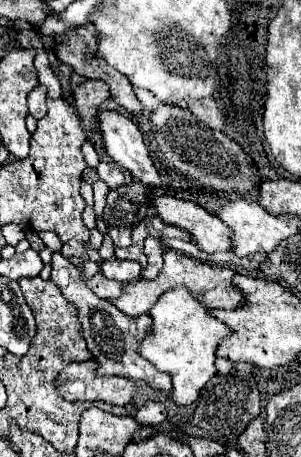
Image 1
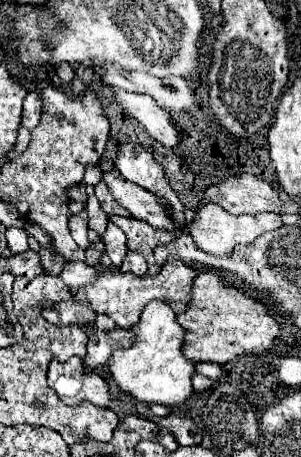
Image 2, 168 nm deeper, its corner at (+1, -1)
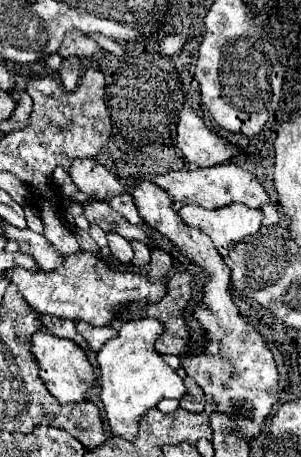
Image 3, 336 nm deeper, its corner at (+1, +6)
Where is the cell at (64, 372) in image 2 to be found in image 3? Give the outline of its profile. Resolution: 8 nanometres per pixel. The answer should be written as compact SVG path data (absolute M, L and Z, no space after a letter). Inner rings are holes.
M35 332L31 336L31 352L35 362L39 364L39 378L59 402L81 402L85 392L95 386L95 372L85 352L73 340L57 338L49 332Z

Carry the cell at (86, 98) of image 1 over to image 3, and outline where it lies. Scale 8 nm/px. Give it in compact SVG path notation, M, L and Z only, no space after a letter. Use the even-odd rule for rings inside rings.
M69 56L69 58L63 60L61 68L57 70L59 76L61 76L63 88L65 88L67 92L75 90L75 86L77 86L77 80L79 80L79 64L81 64L81 62L79 62L77 56Z

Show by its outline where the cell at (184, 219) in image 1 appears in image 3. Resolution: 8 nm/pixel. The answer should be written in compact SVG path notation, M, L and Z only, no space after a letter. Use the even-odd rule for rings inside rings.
M73 160L69 176L79 192L95 196L95 200L111 200L113 196L127 192L121 180L95 160Z

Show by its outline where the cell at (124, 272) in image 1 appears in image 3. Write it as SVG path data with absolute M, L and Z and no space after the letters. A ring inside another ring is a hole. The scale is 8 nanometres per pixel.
M137 240L131 242L131 248L133 248L133 252L135 252L131 264L133 264L133 266L141 266L141 268L147 266L147 264L149 264L149 248L147 248L143 242L137 242Z

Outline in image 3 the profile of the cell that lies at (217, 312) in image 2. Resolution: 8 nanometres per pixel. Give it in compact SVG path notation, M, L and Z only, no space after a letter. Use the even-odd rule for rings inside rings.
M175 274L167 280L167 294L159 302L149 302L149 300L139 300L131 304L123 304L123 308L117 312L117 322L127 322L129 318L143 318L151 316L163 324L163 336L155 342L155 350L159 354L177 354L183 356L189 350L189 324L181 316L181 312L187 308L193 296L193 278L189 274Z

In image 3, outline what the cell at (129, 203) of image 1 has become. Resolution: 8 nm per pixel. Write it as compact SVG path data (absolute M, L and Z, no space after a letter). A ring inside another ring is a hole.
M111 232L111 234L107 234L107 240L109 240L111 254L119 264L129 264L133 260L133 250L125 238Z

